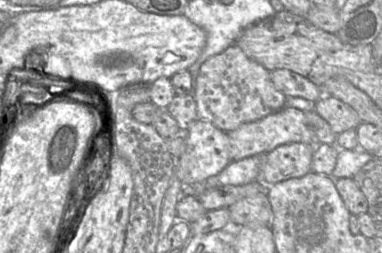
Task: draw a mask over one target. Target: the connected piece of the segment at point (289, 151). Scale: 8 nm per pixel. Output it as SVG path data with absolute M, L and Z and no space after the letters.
M288 143L261 156L260 179L267 185L298 178L311 171L315 145Z

